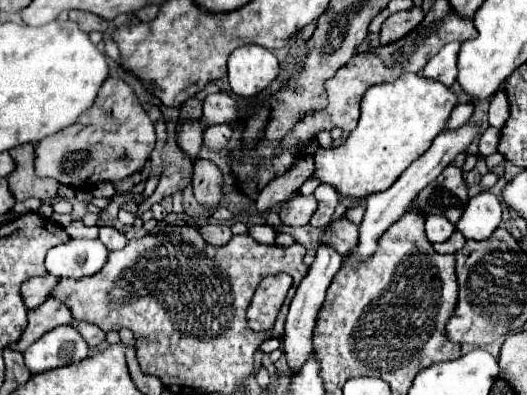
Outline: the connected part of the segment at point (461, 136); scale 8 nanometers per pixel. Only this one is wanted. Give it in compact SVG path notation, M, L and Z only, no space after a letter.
M467 123L455 131L449 131L449 133L439 133L439 137L435 137L431 149L427 149L427 153L423 153L423 157L419 157L419 161L415 161L407 171L403 171L403 175L387 189L387 191L381 191L381 193L373 193L367 197L367 211L365 211L365 217L363 217L363 223L359 227L361 231L361 237L359 237L359 245L353 249L353 255L359 259L359 261L365 261L367 257L373 255L375 251L375 245L377 245L377 239L395 223L399 221L399 217L403 217L403 213L409 209L411 201L415 199L415 195L419 193L419 189L423 189L425 185L429 185L431 181L437 179L437 175L461 153L467 149L467 145L473 141L473 137L477 135L479 131L479 125L475 123Z

